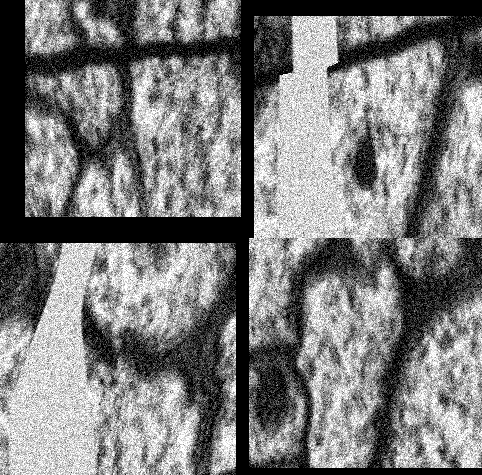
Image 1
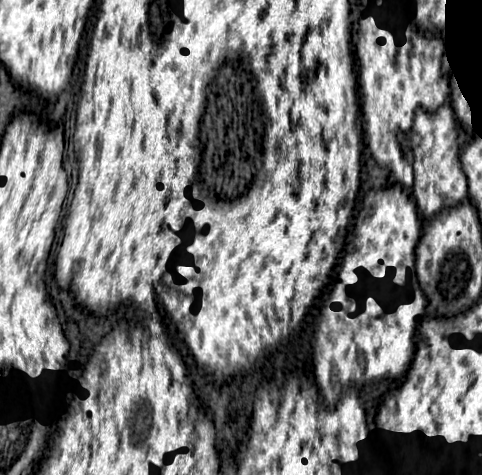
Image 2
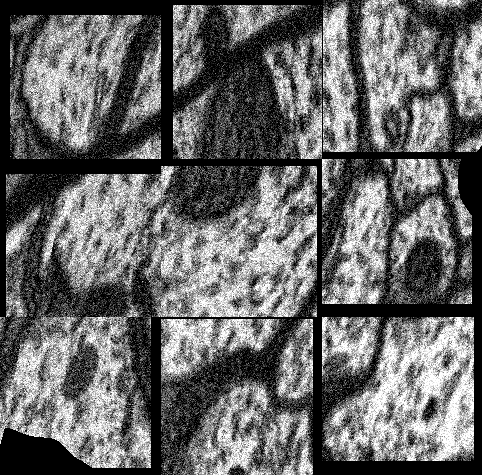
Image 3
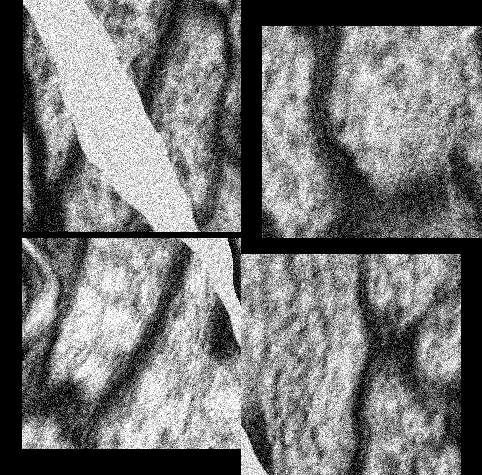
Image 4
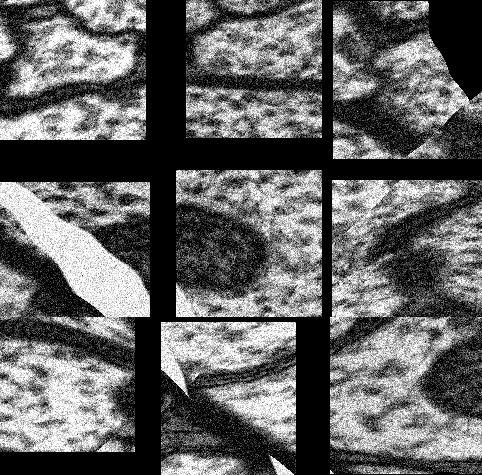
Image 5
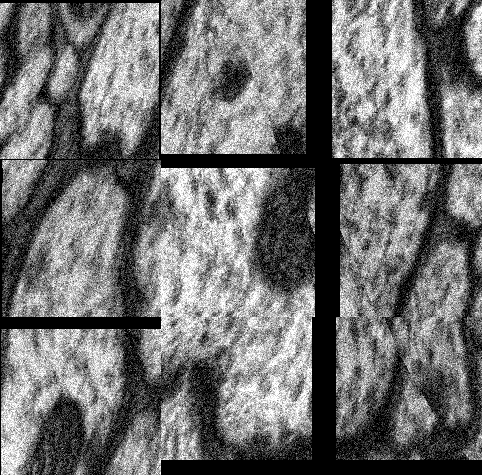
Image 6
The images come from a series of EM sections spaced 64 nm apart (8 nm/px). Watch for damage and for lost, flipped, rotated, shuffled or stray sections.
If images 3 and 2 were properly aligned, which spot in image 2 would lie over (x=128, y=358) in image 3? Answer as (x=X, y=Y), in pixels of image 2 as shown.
(x=186, y=393)

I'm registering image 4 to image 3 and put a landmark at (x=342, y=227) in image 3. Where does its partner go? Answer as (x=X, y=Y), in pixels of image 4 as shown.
(x=164, y=60)

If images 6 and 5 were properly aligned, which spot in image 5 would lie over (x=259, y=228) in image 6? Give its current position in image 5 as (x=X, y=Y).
(x=210, y=283)

